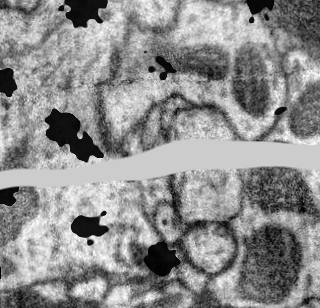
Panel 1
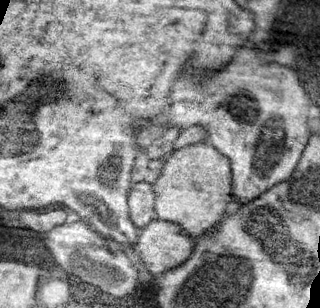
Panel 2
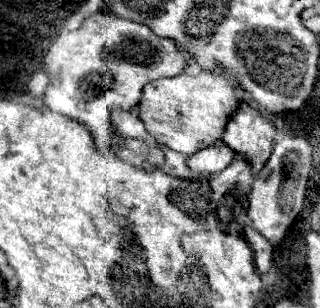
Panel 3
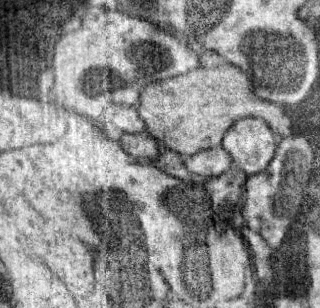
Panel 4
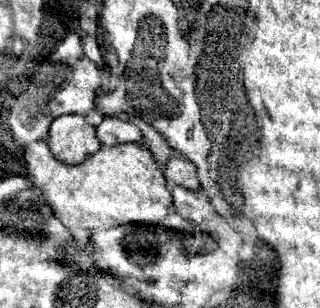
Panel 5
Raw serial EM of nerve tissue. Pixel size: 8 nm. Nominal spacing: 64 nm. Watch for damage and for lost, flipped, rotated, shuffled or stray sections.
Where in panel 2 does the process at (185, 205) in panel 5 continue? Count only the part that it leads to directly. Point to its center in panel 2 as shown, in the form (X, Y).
(194, 134)

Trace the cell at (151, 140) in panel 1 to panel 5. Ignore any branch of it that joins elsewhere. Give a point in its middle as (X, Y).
(118, 185)

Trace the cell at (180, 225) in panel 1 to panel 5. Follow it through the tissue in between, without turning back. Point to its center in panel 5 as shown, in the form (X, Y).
(112, 130)

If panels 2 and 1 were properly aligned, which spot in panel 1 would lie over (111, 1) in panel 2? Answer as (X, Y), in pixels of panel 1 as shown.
(47, 7)

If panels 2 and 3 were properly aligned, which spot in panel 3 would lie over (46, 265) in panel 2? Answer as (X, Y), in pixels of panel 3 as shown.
(301, 227)

